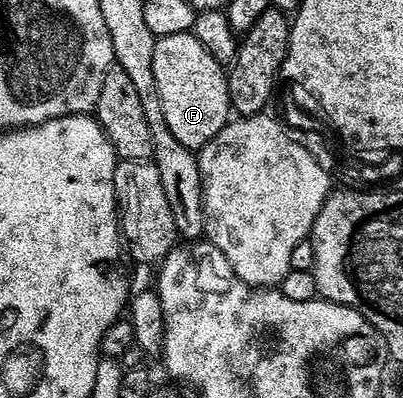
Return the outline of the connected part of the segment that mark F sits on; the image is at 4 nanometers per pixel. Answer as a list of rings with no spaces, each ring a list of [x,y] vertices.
[[[191,31],[170,33],[157,39],[154,82],[158,82],[158,98],[162,98],[166,126],[170,126],[170,134],[174,134],[182,146],[199,150],[212,141],[218,130],[228,125],[230,105],[225,65],[219,64]]]

